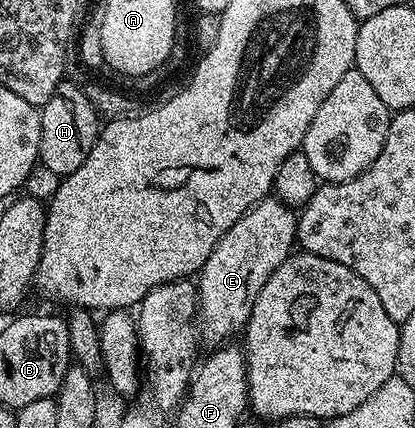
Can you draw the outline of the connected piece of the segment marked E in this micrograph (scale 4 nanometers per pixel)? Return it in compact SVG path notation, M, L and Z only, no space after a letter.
M268 195L257 202L251 210L213 247L209 259L205 259L197 274L199 311L197 332L211 347L218 347L235 339L247 328L247 320L253 311L255 297L261 295L261 287L269 283L269 275L285 263L297 245L297 213L290 205L274 195Z

